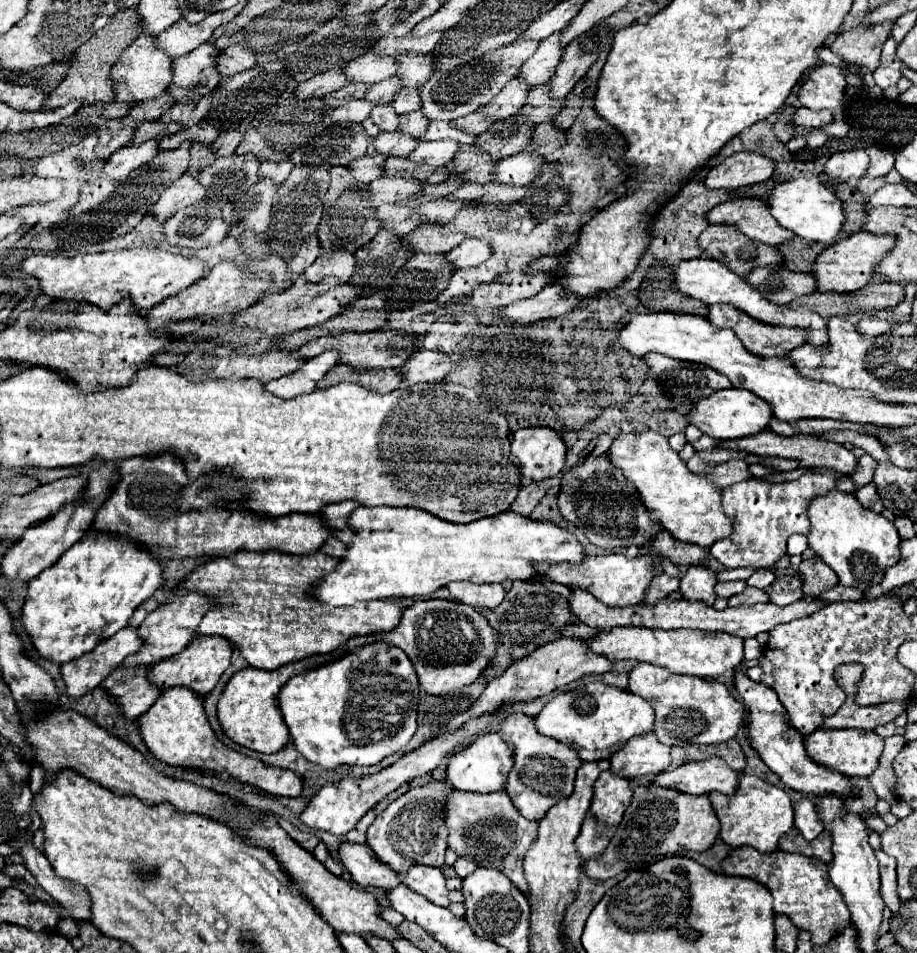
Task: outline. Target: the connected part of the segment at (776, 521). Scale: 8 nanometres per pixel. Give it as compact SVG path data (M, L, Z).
M820 468L820 472L816 470L808 470L804 476L800 476L796 482L784 482L784 484L770 484L770 482L760 482L760 480L744 480L740 484L732 484L728 488L722 490L722 506L724 512L732 518L732 534L726 540L718 540L712 548L710 554L726 568L742 568L742 566L762 566L768 568L774 562L778 562L784 554L786 554L786 542L792 534L808 534L810 530L810 522L808 522L808 502L812 502L812 498L824 496L830 490L836 488L836 480L842 478L844 474L832 468Z

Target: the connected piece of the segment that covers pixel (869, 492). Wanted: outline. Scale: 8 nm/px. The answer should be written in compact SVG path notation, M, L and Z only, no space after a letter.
M874 484L862 486L862 488L856 492L856 498L862 502L862 506L864 506L866 510L872 510L872 512L878 512L878 514L884 510L884 504L882 504L880 496L876 494Z

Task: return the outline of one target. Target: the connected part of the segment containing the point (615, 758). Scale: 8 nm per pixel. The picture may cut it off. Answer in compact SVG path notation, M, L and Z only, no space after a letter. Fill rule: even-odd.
M654 732L632 738L610 758L612 772L626 778L660 774L670 766L670 748L664 746Z

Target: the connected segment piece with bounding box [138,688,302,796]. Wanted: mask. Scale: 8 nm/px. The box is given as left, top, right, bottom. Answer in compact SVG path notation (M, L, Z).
M166 688L158 700L138 718L140 736L146 744L148 752L170 766L182 768L196 768L206 772L228 772L242 784L254 786L264 790L272 796L300 796L302 794L302 780L292 770L274 768L260 760L248 758L236 750L226 748L210 728L206 720L206 712L202 706L202 698L188 688Z

